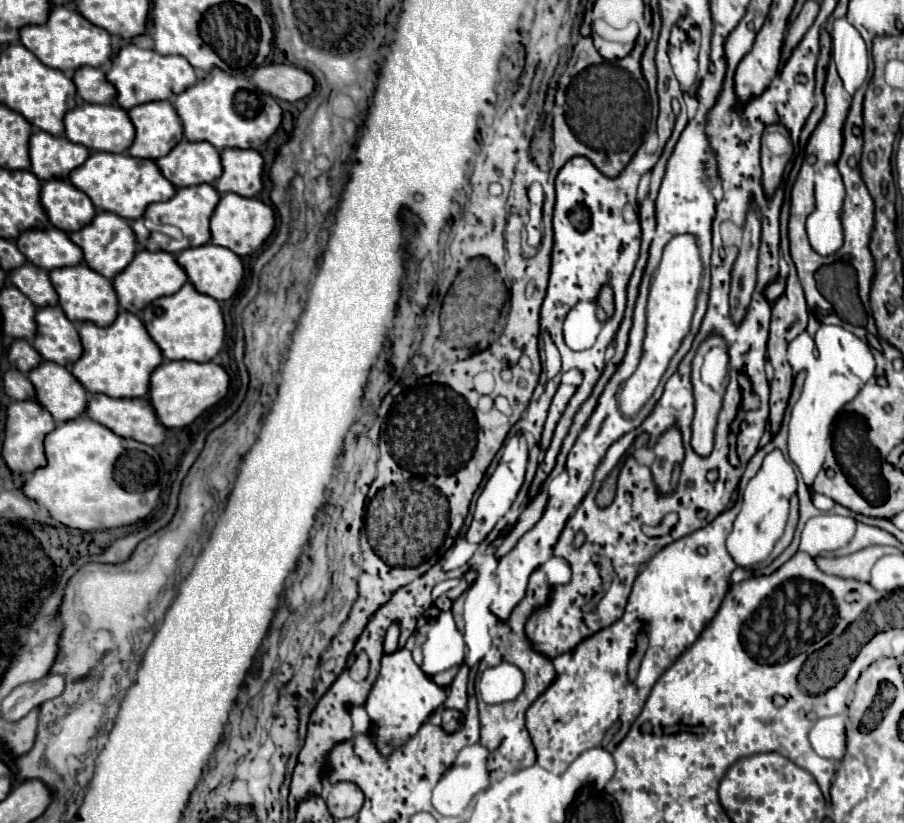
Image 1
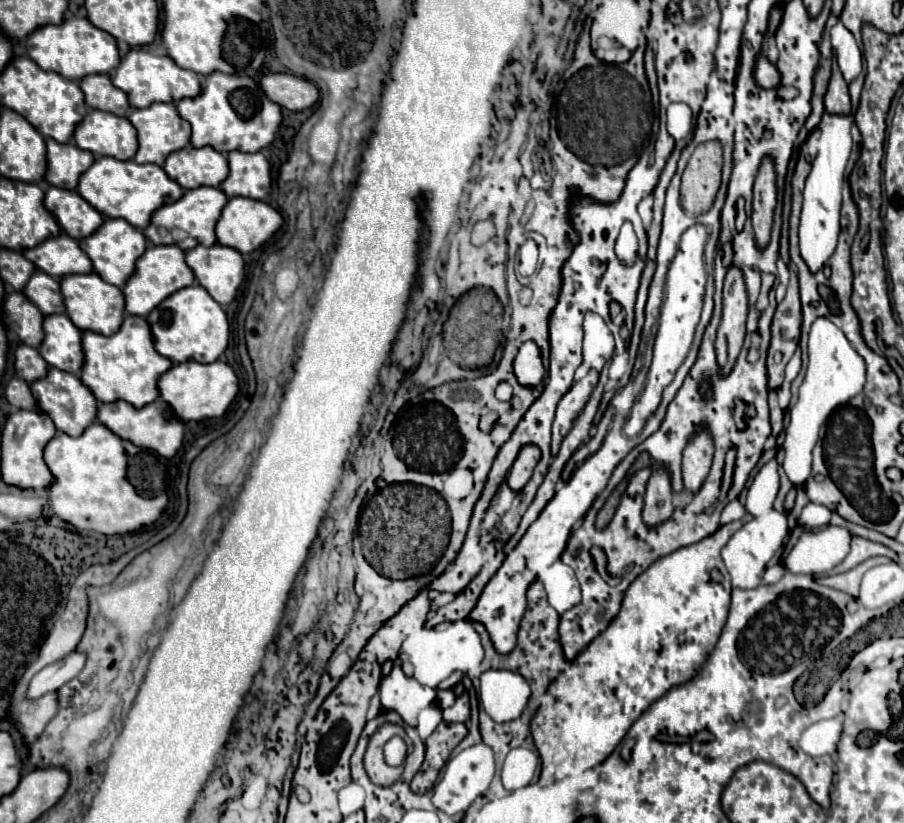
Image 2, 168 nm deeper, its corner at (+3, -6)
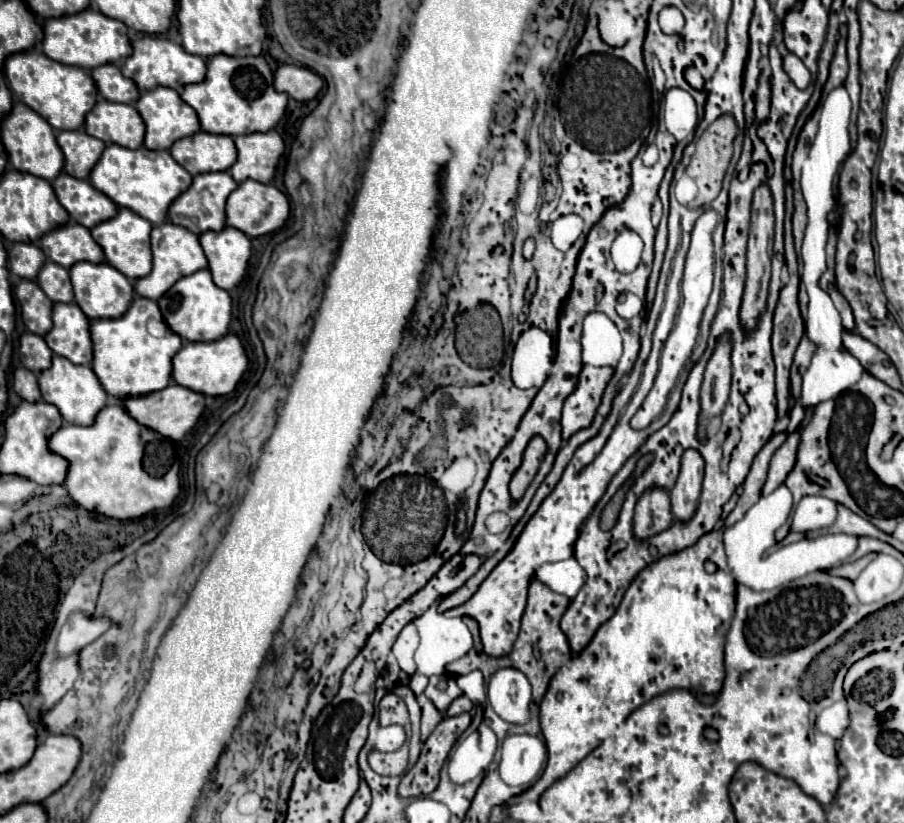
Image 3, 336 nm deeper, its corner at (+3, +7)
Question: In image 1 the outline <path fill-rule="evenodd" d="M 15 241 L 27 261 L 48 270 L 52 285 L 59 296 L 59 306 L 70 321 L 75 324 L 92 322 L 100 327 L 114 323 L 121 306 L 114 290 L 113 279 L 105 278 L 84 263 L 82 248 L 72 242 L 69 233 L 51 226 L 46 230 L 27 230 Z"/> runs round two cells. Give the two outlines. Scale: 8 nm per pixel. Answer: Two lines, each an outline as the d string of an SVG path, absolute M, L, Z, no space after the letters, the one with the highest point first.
M53 226L46 230L27 230L15 241L27 261L48 273L83 262L82 248L72 242L69 233Z
M84 261L76 266L56 268L49 273L52 285L59 296L59 306L63 308L70 321L75 324L92 322L100 327L114 323L121 306L114 290L113 279L105 278L92 270Z

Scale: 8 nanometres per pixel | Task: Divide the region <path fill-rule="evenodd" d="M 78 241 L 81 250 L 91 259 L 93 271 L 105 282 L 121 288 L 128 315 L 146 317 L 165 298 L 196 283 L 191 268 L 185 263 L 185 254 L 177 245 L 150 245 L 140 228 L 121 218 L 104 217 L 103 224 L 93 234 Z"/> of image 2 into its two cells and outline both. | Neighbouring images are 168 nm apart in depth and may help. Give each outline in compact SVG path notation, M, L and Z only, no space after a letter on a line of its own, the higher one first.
M104 217L103 224L93 234L78 241L81 250L91 259L93 271L105 282L109 282L109 284L119 288L123 287L127 279L133 275L135 263L149 245L140 228L131 226L129 222L121 218L107 217Z
M148 245L145 252L135 263L135 272L121 287L125 299L125 311L128 315L146 317L156 306L171 296L196 283L195 276L185 263L185 254L177 245Z

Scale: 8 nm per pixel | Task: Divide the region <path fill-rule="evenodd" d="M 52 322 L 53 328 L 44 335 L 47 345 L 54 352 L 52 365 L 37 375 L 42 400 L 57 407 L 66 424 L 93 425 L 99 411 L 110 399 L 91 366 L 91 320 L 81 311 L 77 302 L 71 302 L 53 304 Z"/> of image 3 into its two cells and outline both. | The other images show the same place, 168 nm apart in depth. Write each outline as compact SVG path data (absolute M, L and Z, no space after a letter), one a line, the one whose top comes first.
M77 302L53 304L52 322L53 328L44 335L51 351L73 364L91 366L91 320L81 311Z
M53 354L49 369L40 371L37 376L42 400L57 407L66 424L93 425L99 411L110 401L92 366L73 364L57 354Z

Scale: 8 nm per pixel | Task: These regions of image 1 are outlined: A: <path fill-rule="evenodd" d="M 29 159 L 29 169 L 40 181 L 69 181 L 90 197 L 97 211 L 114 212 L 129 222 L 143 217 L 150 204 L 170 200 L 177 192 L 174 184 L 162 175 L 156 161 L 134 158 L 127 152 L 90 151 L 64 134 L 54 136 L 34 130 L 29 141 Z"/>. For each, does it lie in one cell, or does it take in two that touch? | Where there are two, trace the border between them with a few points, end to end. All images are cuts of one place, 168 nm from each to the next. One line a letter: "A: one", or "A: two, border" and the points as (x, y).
A: two, border (91, 151), (87, 158), (69, 174), (69, 180)

